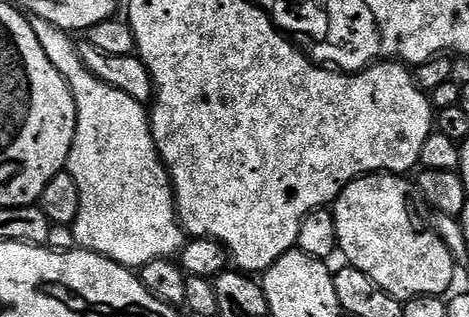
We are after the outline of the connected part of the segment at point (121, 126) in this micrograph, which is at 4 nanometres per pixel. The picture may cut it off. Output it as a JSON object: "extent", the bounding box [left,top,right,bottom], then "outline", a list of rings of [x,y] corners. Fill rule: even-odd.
{"extent":[32,17,188,271],"outline":[[[39,17],[33,18],[32,24],[36,39],[40,39],[40,47],[44,47],[44,55],[48,55],[52,67],[56,67],[56,71],[60,71],[62,78],[70,84],[78,112],[76,135],[66,161],[66,169],[80,191],[80,211],[72,226],[75,246],[98,253],[120,263],[125,269],[135,271],[153,261],[177,258],[188,237],[176,220],[174,190],[162,158],[158,155],[158,148],[154,146],[147,106],[91,75],[77,53],[75,42],[70,42],[72,37],[67,30],[58,29]]]}

